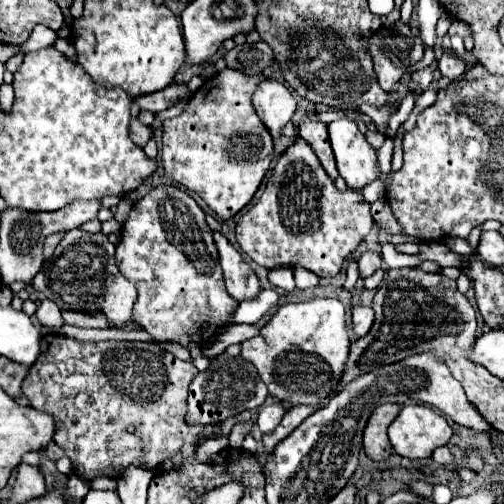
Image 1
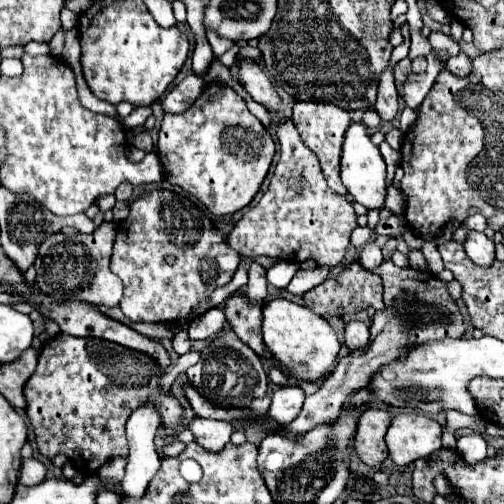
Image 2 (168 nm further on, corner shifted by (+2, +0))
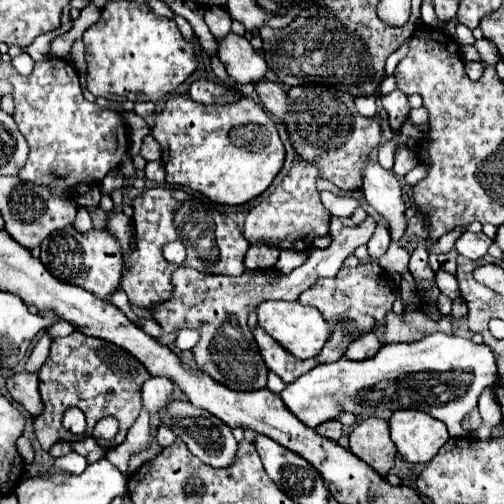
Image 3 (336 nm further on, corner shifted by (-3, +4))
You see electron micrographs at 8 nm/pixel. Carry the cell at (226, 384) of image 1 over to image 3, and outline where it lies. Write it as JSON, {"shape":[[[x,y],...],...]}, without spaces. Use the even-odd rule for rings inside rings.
{"shape":[[[367,217],[361,225],[345,227],[345,225],[331,225],[331,245],[327,249],[313,249],[307,261],[293,269],[289,275],[279,273],[277,269],[263,269],[263,271],[245,271],[239,277],[229,275],[203,275],[201,271],[179,267],[183,271],[173,273],[173,297],[155,307],[153,317],[165,329],[181,329],[181,327],[197,327],[201,331],[199,343],[193,347],[197,367],[213,377],[217,383],[233,389],[233,391],[255,391],[265,389],[267,385],[267,365],[259,353],[259,347],[253,339],[251,329],[247,327],[247,315],[253,311],[261,301],[267,299],[283,299],[283,301],[297,301],[297,297],[309,289],[321,277],[333,277],[339,273],[345,257],[353,253],[359,245],[365,245],[373,231],[375,219]]]}

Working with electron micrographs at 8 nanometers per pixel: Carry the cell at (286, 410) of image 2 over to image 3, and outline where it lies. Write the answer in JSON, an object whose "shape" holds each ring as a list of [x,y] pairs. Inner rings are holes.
{"shape":[[[433,333],[413,343],[383,345],[375,357],[365,361],[341,357],[335,363],[319,365],[295,379],[295,383],[289,383],[281,399],[307,427],[337,419],[341,411],[351,411],[353,415],[387,415],[397,409],[415,409],[443,421],[451,437],[463,437],[469,433],[461,427],[461,419],[477,409],[481,391],[495,381],[497,363],[491,347],[457,335]]]}

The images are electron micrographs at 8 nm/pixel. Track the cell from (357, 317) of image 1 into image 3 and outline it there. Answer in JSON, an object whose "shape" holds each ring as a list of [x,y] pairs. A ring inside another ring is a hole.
{"shape":[[[371,331],[371,333],[363,333],[359,339],[351,341],[351,345],[345,351],[345,357],[351,361],[363,361],[363,359],[373,357],[379,349],[381,349],[381,341]]]}

